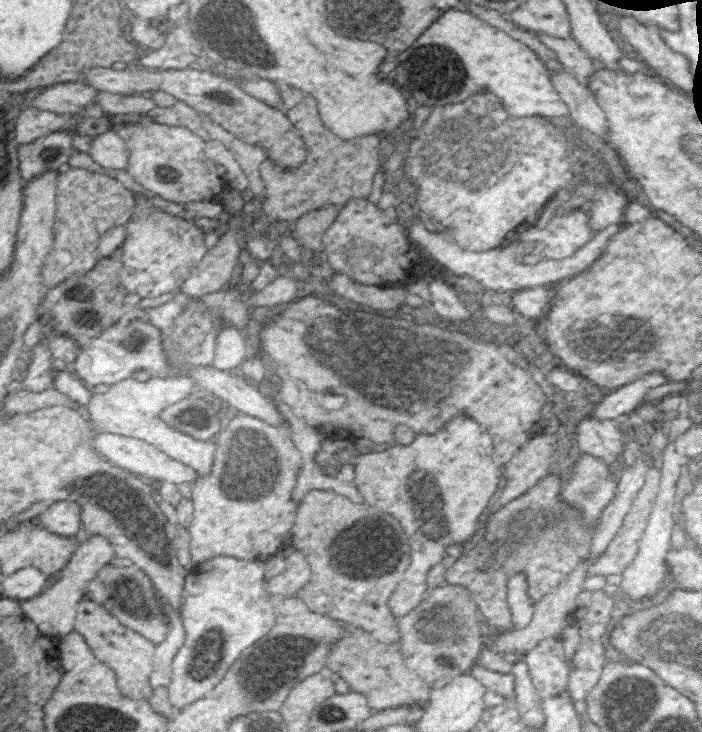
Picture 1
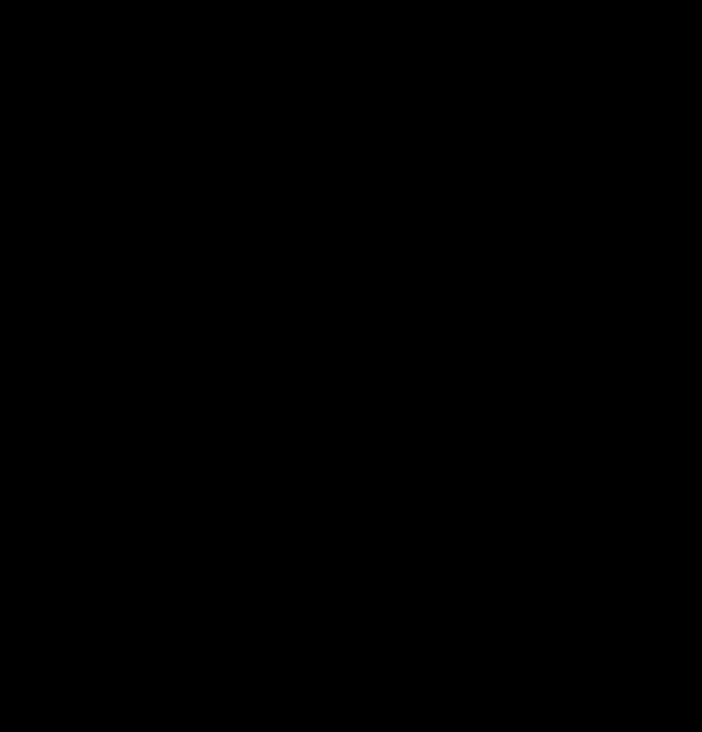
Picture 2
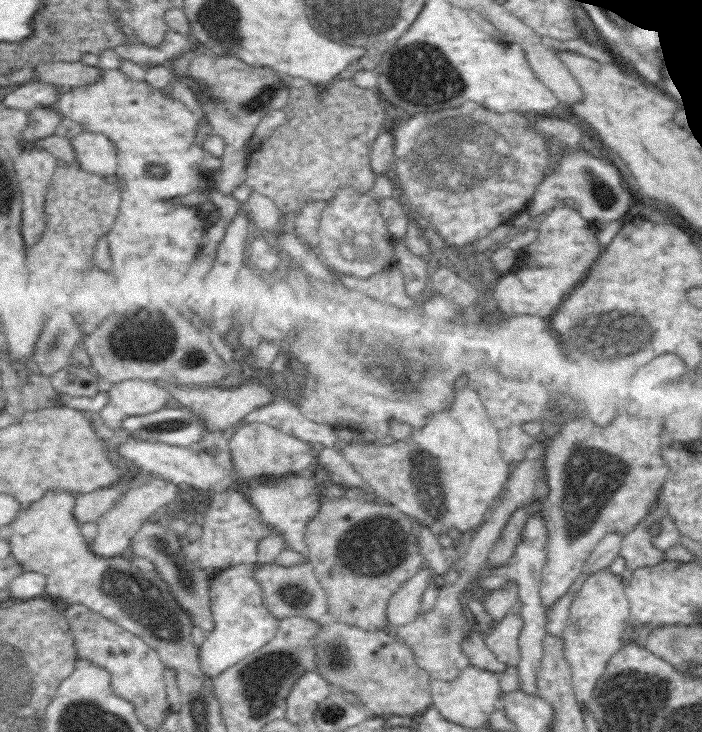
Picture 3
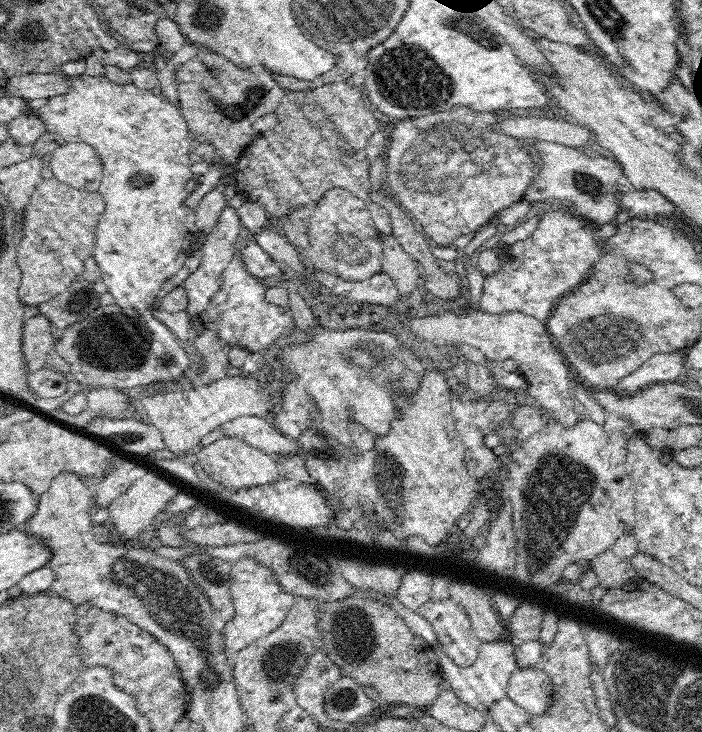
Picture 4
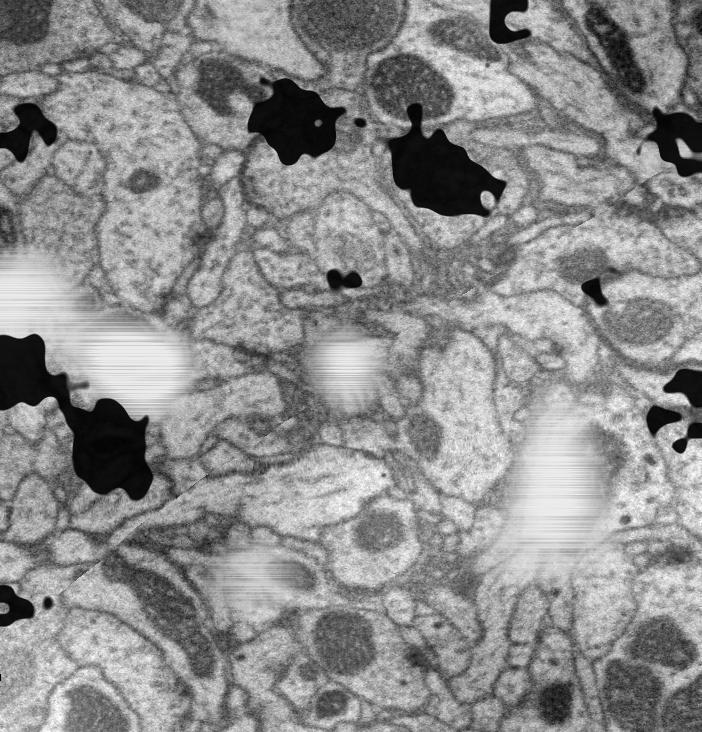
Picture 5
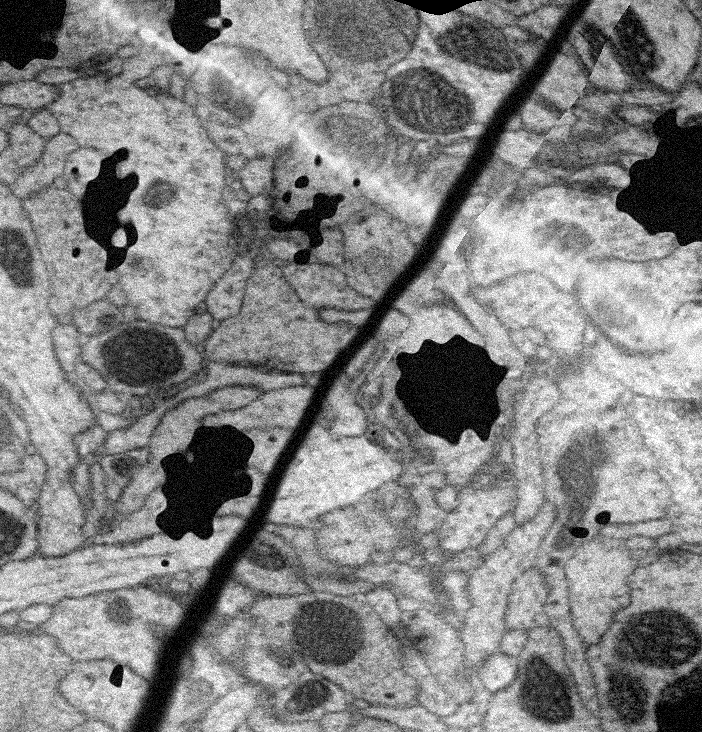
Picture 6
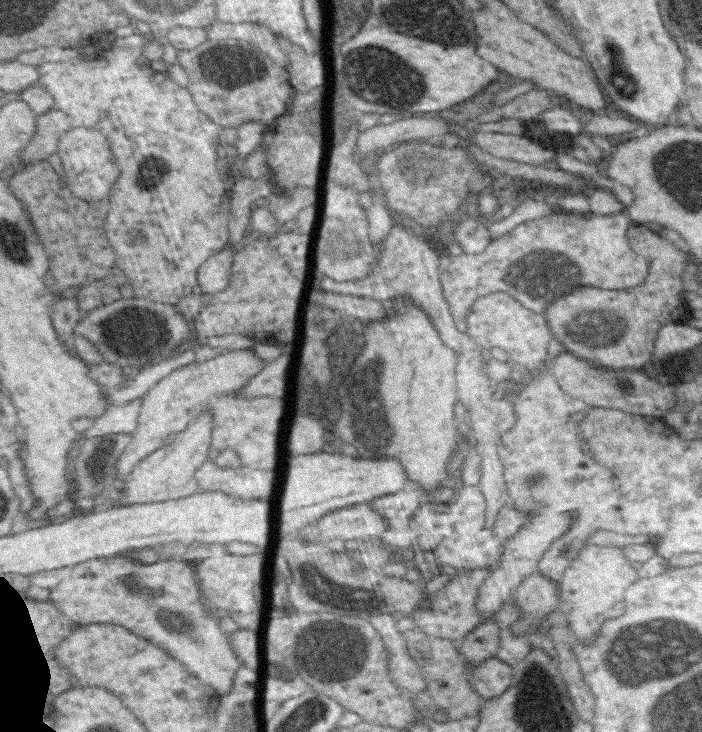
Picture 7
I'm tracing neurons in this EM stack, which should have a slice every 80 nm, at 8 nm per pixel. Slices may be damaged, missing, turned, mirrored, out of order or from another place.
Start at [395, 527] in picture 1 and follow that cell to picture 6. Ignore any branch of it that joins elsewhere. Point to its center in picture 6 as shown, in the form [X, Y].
[351, 536]

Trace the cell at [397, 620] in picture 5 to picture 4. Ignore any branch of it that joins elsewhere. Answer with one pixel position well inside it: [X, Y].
[415, 587]

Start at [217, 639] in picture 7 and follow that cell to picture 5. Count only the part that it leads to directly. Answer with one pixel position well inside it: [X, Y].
[149, 592]

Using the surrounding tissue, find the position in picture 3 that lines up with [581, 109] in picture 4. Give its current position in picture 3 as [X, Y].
[590, 108]

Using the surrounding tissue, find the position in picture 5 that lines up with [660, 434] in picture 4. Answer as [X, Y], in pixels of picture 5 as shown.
[696, 413]

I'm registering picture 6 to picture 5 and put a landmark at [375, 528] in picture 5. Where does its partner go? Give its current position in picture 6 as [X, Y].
[359, 517]

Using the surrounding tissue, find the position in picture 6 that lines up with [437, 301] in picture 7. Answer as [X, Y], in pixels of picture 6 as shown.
[465, 277]

